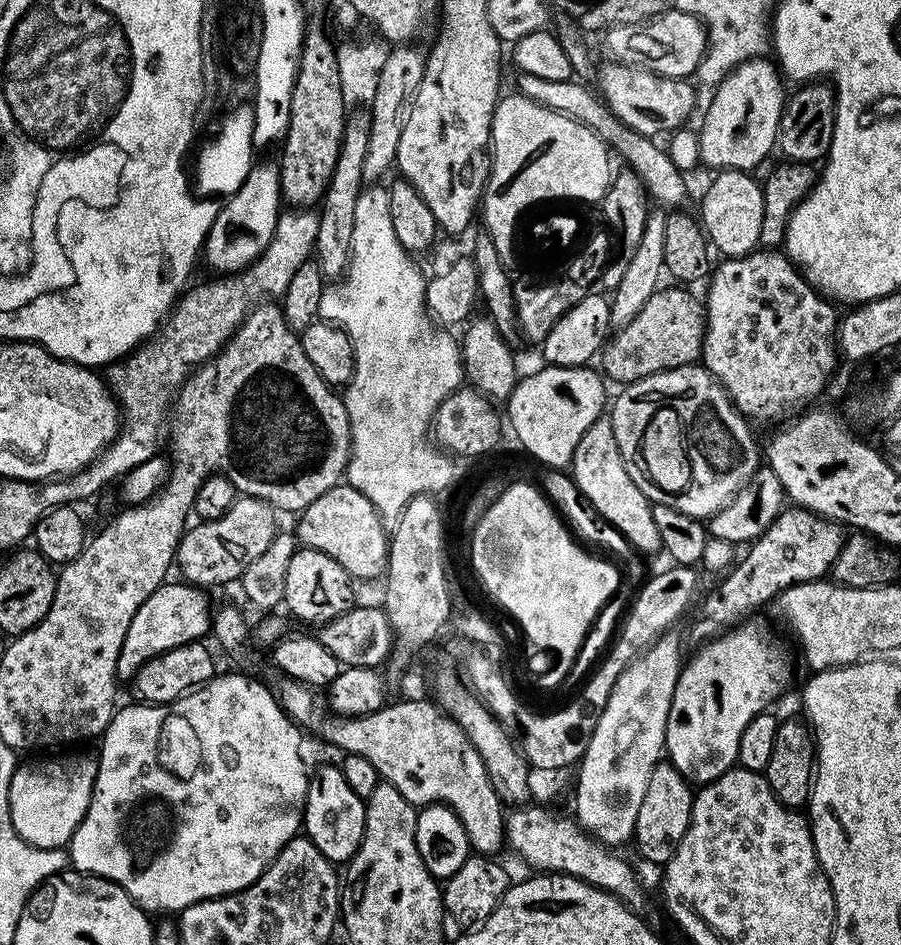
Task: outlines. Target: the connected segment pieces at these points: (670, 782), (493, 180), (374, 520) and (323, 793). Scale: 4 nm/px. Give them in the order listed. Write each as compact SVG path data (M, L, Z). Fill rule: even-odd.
M671 762L657 764L654 774L650 774L650 786L646 786L646 798L638 809L638 822L634 833L634 845L652 864L663 866L670 858L674 858L674 850L678 850L678 842L682 842L682 834L686 834L688 823L692 817L692 798L694 795L689 781L684 779L683 774L676 769Z
M521 94L501 95L492 115L492 173L488 176L488 189L482 192L482 212L486 234L498 250L498 258L508 270L513 269L509 248L509 232L517 209L537 197L582 196L604 199L610 183L608 172L608 145L600 140L587 125L547 108L538 101Z
M341 482L330 490L326 490L322 498L314 498L314 502L310 502L310 506L306 506L304 511L299 513L297 520L300 520L296 528L294 527L297 541L303 547L313 548L322 554L330 554L330 558L334 558L334 562L338 562L338 566L342 566L342 570L346 570L353 581L376 579L379 581L387 573L390 536L386 531L385 521L381 520L379 514L376 513L376 507L370 502L370 498L366 498L366 494L351 488L347 482Z
M324 764L317 772L313 771L308 778L303 835L307 836L322 854L334 865L344 866L358 854L358 846L362 846L362 834L366 830L365 800L358 798L354 790L350 790L342 770L335 764Z

